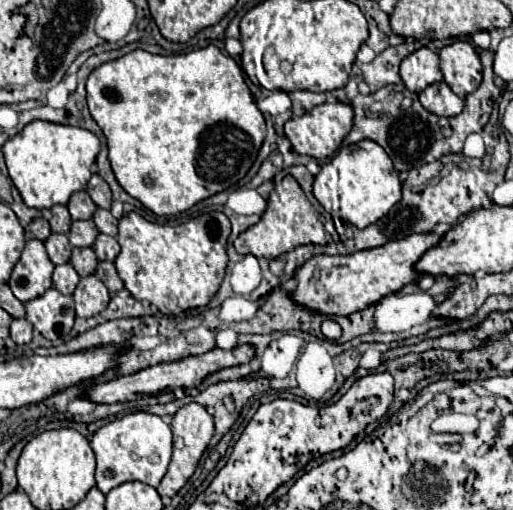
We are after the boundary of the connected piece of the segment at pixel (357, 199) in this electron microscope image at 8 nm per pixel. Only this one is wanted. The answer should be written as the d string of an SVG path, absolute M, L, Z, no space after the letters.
M361 140L341 148L331 161L337 168L337 192L331 208L339 208L343 221L367 228L369 224L383 218L401 198L401 180L393 170L393 162L387 152L373 140Z

